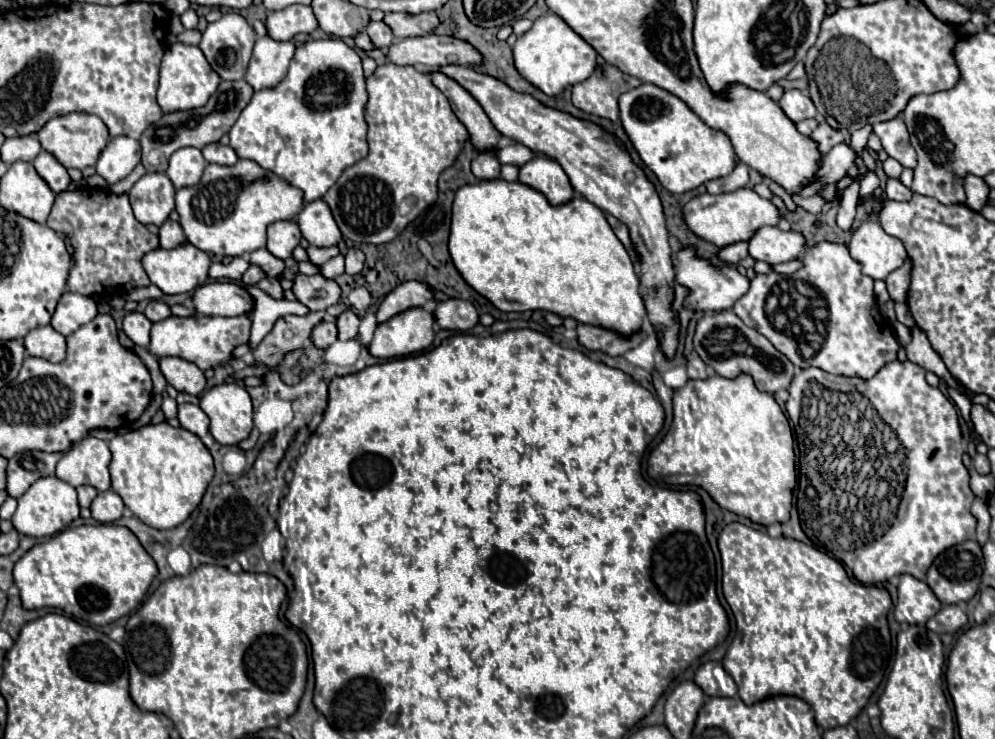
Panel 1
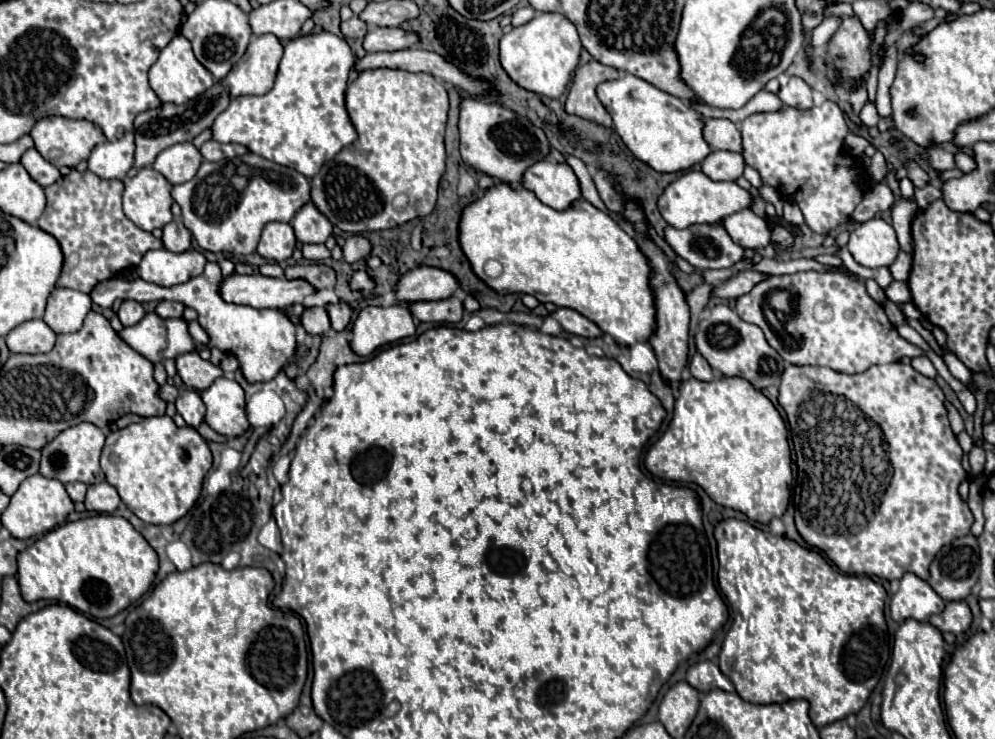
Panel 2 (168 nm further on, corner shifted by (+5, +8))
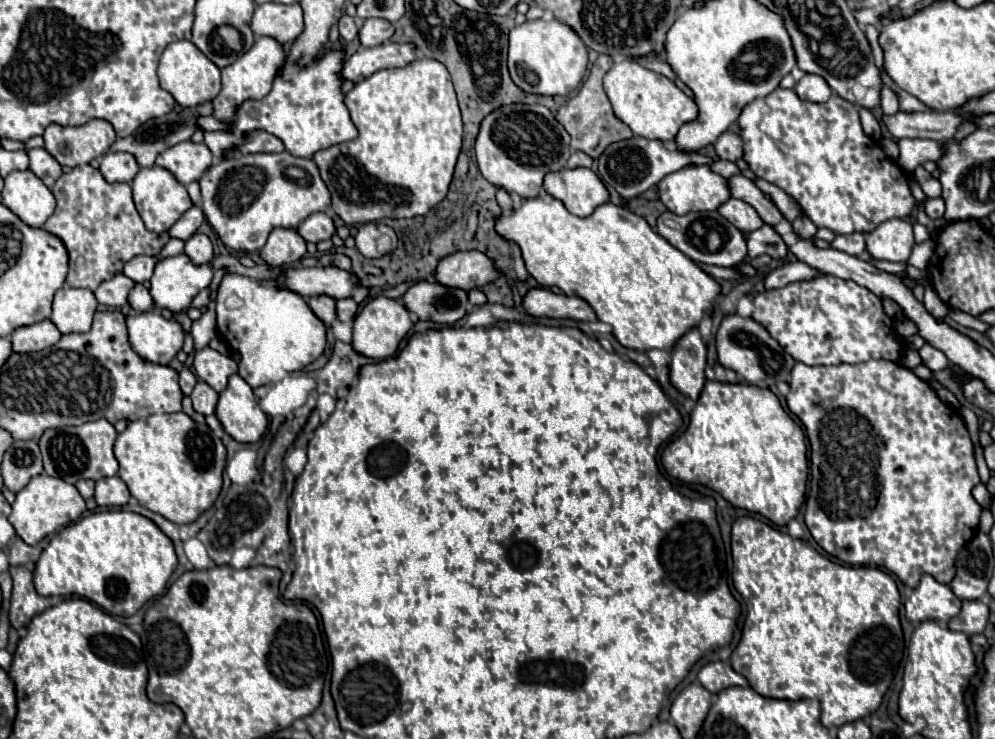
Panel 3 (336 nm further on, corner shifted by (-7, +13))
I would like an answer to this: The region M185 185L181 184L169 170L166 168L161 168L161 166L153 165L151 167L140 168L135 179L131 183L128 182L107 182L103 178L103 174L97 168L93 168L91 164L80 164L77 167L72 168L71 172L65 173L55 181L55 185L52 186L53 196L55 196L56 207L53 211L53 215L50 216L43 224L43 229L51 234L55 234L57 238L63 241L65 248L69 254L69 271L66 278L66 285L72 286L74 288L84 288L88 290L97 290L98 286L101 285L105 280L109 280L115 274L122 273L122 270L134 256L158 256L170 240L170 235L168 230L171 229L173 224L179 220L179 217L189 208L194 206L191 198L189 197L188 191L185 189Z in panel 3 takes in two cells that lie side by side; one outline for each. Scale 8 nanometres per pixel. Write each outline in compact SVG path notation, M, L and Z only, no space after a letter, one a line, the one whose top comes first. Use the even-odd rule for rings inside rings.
M80 164L55 181L52 186L56 207L53 215L43 224L43 229L63 241L69 254L69 271L66 285L74 288L97 290L105 280L109 280L122 270L134 256L158 256L170 240L168 232L155 233L147 230L141 215L135 209L132 188L128 182L107 182L103 174L91 164Z
M161 166L140 168L135 179L130 183L135 209L151 232L168 232L179 217L194 206L185 185L181 184L169 170Z

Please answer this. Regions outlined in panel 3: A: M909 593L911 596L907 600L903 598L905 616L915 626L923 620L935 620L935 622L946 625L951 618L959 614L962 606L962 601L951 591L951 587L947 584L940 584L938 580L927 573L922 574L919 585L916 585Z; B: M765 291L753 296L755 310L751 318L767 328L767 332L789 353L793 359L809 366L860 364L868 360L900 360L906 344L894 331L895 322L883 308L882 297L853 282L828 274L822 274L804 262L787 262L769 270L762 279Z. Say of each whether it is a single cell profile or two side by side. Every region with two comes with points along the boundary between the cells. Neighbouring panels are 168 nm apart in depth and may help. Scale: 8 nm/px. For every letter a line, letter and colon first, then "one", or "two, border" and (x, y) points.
A: one
B: two, border (819, 273), (808, 279), (795, 280), (780, 287), (765, 290)

